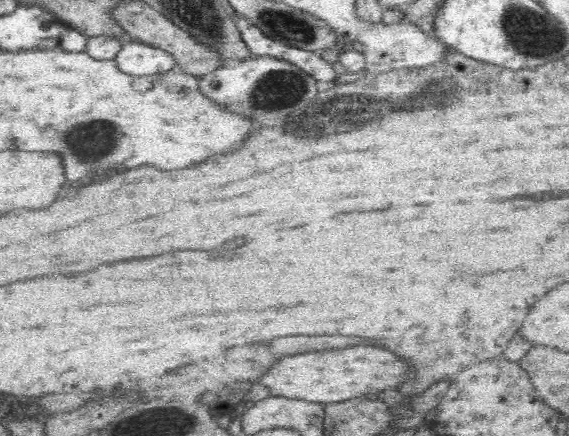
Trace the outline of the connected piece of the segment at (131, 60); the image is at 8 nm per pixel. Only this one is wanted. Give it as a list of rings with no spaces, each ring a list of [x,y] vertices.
[[[129,39],[114,59],[122,72],[134,76],[148,76],[176,69],[174,57],[165,50]]]

